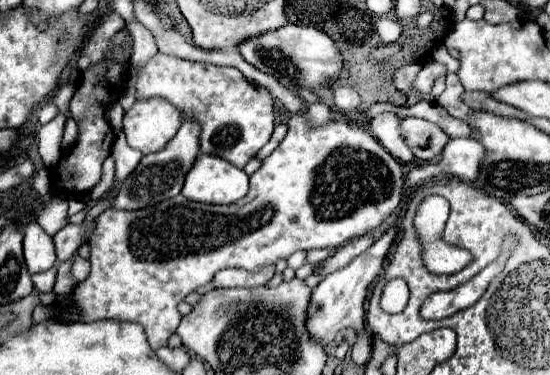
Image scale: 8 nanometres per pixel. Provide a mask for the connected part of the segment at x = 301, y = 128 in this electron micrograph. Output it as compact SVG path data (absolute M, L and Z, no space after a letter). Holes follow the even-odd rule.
M303 112L293 114L289 118L287 126L289 126L289 132L287 132L285 140L275 148L275 152L269 158L263 160L261 168L251 176L251 188L249 188L247 196L241 202L235 202L235 204L229 204L229 206L211 206L211 204L191 202L191 200L187 200L185 196L179 194L179 196L175 196L171 200L165 200L165 202L161 202L157 206L135 210L135 212L121 212L121 210L111 210L111 208L107 208L105 212L101 212L97 216L95 230L89 236L91 274L89 274L89 278L85 282L79 282L77 288L75 288L75 292L73 292L73 306L75 306L75 310L81 312L81 320L83 322L93 322L93 320L127 320L127 322L137 322L137 324L141 324L145 328L145 334L147 334L147 340L149 340L151 348L157 350L157 348L161 348L161 346L167 344L169 336L177 330L177 326L181 322L181 314L177 310L177 304L183 302L187 294L195 292L197 288L201 288L205 284L209 284L219 270L223 270L223 268L243 268L257 272L264 266L275 265L280 259L287 260L297 250L341 246L347 240L363 236L363 234L371 232L373 228L377 228L399 206L401 196L403 196L403 170L401 170L401 164L393 156L389 156L389 152L385 152L385 148L381 148L381 144L377 144L377 140L367 130L363 130L361 126L357 126L353 122L347 122L343 118L335 118L335 120L327 122L327 124L323 124L323 126L313 128ZM265 244L271 244L272 247L269 249L264 248L264 250L248 250L249 246L265 246Z

